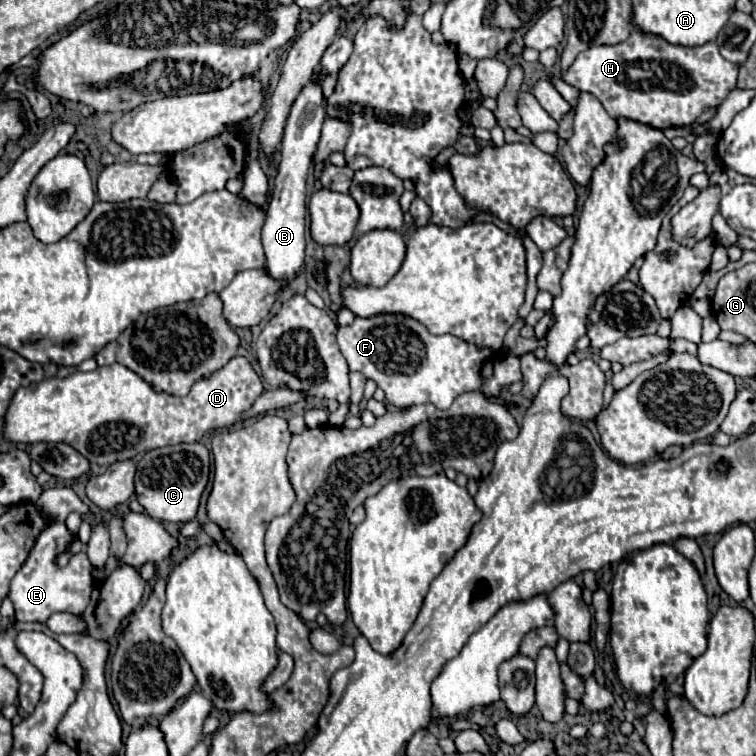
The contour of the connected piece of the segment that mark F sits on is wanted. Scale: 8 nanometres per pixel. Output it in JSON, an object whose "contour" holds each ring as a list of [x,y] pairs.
{"contour":[[[393,314],[373,318],[357,316],[351,326],[339,328],[337,342],[351,372],[361,372],[365,378],[375,380],[385,392],[387,402],[403,408],[431,402],[447,410],[463,392],[479,390],[479,370],[483,362],[493,356],[491,350],[479,350],[453,334],[435,336],[429,334],[421,322]]]}

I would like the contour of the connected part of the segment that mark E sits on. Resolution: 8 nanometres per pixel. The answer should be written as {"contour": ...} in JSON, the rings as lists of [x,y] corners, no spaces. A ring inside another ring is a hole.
{"contour":[[[49,524],[45,532],[37,538],[27,562],[11,580],[11,590],[7,598],[15,606],[15,618],[23,622],[45,622],[53,612],[71,612],[83,614],[89,604],[89,596],[93,590],[91,578],[91,562],[87,560],[85,552],[77,552],[65,566],[59,566],[55,558],[63,552],[69,552],[75,534],[65,524]]]}

